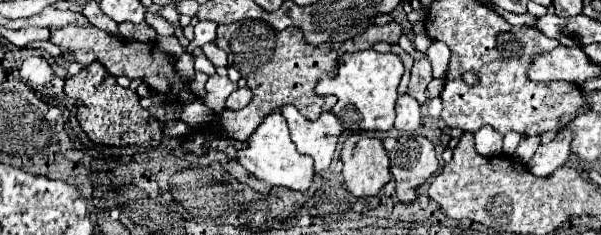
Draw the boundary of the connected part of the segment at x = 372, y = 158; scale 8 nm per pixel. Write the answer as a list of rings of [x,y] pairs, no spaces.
[[[353,133],[341,149],[343,179],[355,197],[377,195],[391,179],[389,159],[379,139]]]

